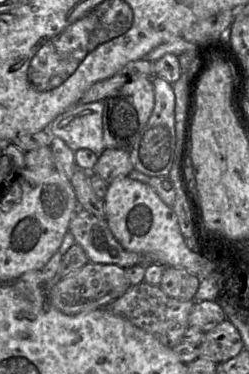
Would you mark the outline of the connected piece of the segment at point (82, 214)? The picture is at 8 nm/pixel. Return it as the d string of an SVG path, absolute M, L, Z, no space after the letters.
M79 208L71 219L69 232L74 235L75 242L84 249L89 262L114 264L123 269L148 265L142 255L122 247L105 218L98 218L82 208Z

